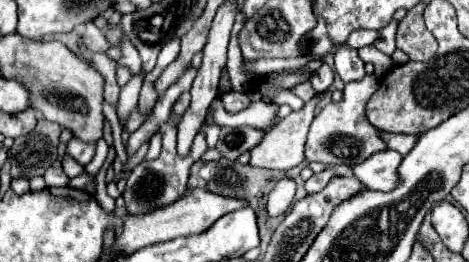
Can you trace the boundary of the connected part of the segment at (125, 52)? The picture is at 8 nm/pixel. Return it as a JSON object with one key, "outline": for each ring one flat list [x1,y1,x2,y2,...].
{"outline":[[128,40,122,42,122,58,118,60,118,64,120,64,120,66,128,66,128,68,132,70,132,74,138,74,138,72,140,72,140,66,142,66,140,56,136,54,134,46,132,46]]}

